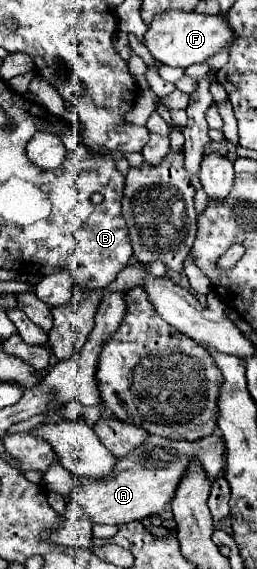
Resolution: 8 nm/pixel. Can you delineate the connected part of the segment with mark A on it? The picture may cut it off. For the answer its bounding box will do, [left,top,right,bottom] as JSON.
[47,433,225,549]

